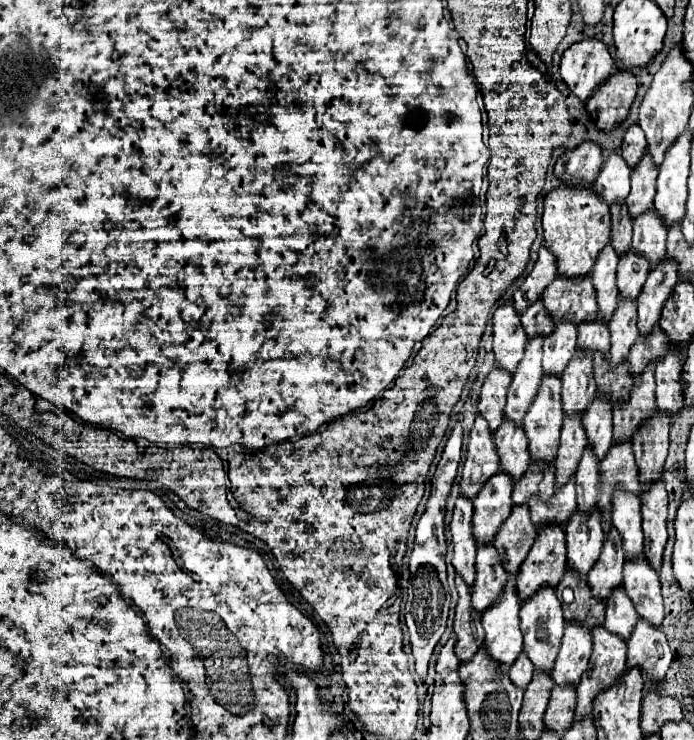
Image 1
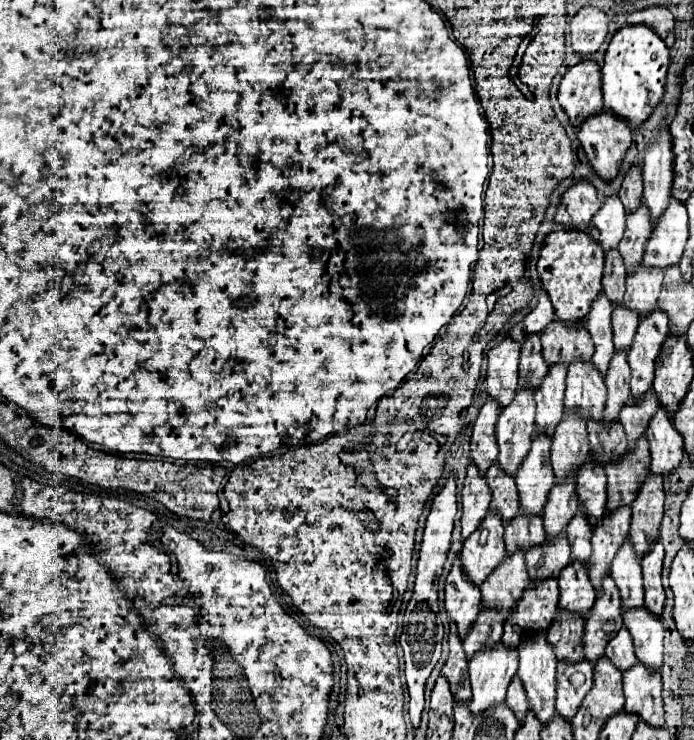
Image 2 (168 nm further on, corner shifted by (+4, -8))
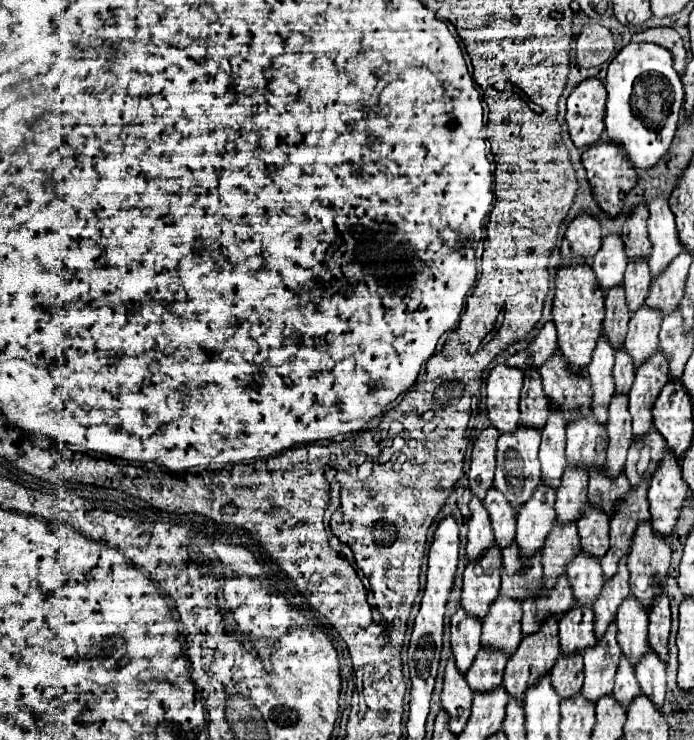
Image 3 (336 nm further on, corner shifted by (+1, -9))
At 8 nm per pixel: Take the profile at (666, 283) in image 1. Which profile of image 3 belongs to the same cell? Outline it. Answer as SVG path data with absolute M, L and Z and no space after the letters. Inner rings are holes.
M662 352L636 368L636 380L628 394L634 436L644 436L652 428L652 404L668 382L668 362Z

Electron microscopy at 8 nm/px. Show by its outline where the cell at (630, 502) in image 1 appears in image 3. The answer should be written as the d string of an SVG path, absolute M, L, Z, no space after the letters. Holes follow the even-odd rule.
M634 596L626 598L618 608L616 626L618 626L616 640L620 644L620 650L636 666L650 646L648 646L648 614L638 604L638 600L634 600Z

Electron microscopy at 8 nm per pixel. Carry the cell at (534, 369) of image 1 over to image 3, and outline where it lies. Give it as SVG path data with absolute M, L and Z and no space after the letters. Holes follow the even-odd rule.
M518 426L512 434L500 434L498 438L498 466L494 476L494 488L506 496L506 500L518 512L522 504L532 496L536 486L540 484L540 460L538 460L538 446L540 446L540 430Z

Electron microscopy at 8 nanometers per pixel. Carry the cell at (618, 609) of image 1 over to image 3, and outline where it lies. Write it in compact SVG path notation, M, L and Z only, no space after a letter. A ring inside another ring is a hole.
M622 656L618 672L616 672L614 700L618 700L618 704L628 708L628 704L632 704L636 694L640 694L640 686L638 686L636 676L634 676L634 666L628 662L628 658Z

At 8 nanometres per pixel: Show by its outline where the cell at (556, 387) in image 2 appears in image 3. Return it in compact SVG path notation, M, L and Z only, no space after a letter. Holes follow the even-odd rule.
M550 406L548 424L542 428L540 462L542 462L542 480L554 490L556 490L556 484L560 484L560 476L564 474L564 468L566 468L564 446L566 446L566 436L564 436L562 410Z

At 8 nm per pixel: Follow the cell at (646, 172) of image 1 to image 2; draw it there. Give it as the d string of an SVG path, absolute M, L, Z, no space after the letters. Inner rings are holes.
M643 205L637 207L637 211L633 211L633 215L627 215L627 227L625 227L625 235L619 243L619 251L623 255L627 273L631 273L631 269L641 263L643 259L643 249L645 243L651 235L651 219L649 219L649 209Z

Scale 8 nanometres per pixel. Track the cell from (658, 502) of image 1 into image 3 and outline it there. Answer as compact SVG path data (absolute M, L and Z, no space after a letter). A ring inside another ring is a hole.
M666 594L654 602L650 610L650 648L660 656L660 660L668 662L668 634L670 634L670 606Z

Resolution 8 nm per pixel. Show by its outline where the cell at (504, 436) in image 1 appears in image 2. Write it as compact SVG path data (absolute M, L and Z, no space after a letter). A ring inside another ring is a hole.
M497 461L489 467L489 471L485 475L487 475L487 483L493 493L491 509L503 517L503 523L507 523L519 511L515 479L513 479L513 475L505 475L505 471L501 471L501 467L497 467Z

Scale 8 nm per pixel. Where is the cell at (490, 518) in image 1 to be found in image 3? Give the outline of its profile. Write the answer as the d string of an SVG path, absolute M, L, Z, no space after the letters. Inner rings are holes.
M490 548L480 560L470 562L464 570L464 588L462 588L462 606L464 610L482 620L488 614L492 600L496 600L500 590L500 548Z

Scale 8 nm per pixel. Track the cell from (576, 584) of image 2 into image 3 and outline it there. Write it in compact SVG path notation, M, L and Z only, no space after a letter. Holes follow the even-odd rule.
M576 604L560 618L560 648L562 652L584 652L592 644L596 644L594 612Z

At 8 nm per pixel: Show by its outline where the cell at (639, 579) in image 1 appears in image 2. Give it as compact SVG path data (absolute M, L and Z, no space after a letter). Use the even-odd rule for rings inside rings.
M633 607L623 615L623 625L629 629L635 653L641 663L645 663L651 671L657 671L663 663L663 637L665 629L661 617L645 611L645 607Z

